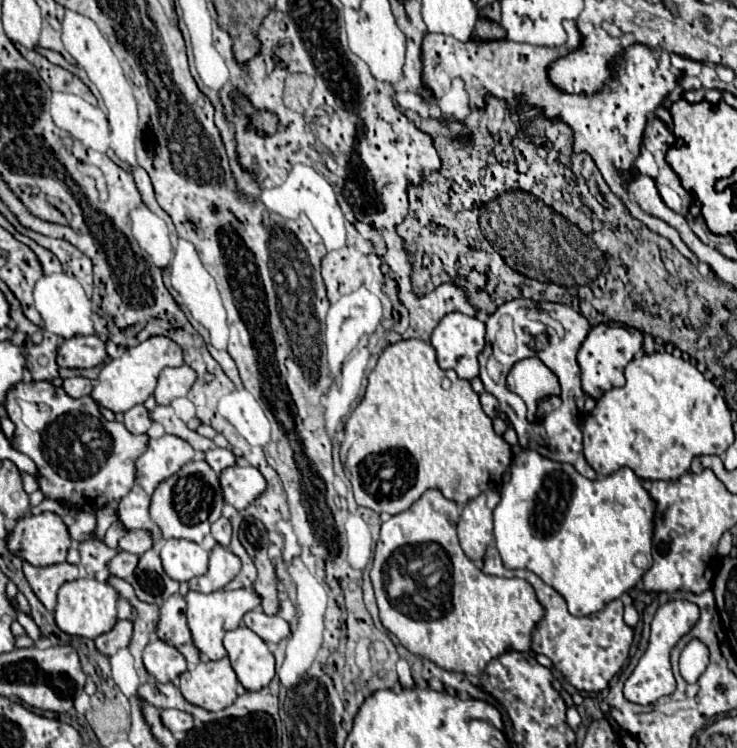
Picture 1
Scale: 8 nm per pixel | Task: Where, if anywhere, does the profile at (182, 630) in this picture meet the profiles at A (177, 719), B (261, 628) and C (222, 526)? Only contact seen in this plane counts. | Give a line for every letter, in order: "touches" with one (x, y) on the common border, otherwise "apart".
A: apart
B: apart
C: apart

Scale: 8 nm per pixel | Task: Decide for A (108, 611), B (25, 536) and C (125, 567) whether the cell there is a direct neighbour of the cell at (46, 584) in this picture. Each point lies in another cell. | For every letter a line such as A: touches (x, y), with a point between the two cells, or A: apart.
A: touches (58, 590)
B: touches (43, 565)
C: apart

